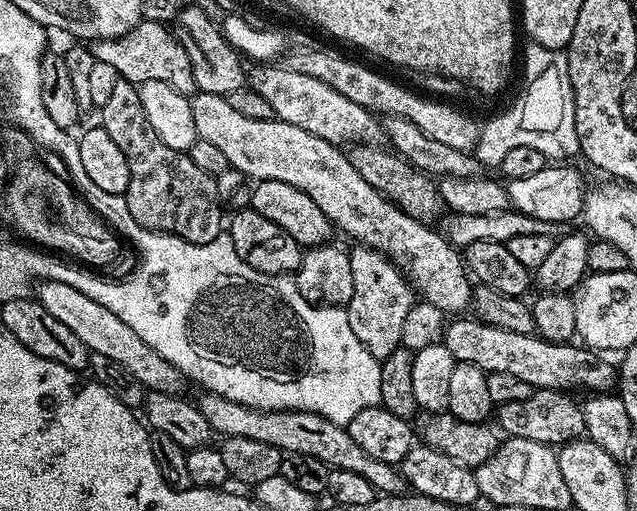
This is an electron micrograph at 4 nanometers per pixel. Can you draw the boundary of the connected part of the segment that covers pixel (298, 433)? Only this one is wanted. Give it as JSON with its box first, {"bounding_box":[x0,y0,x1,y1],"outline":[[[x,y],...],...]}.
{"bounding_box":[195,392,407,495],"outline":[[[205,392],[202,395],[201,399],[196,399],[195,404],[203,412],[203,416],[207,416],[207,424],[211,424],[211,428],[218,435],[225,438],[243,436],[247,440],[263,440],[263,444],[277,446],[285,454],[315,456],[315,460],[323,460],[323,464],[327,464],[330,468],[348,468],[351,472],[359,472],[359,476],[364,476],[377,489],[378,495],[406,493],[407,483],[397,466],[387,464],[383,460],[375,460],[375,456],[367,456],[367,452],[363,452],[363,448],[359,448],[359,444],[355,444],[355,440],[351,440],[346,427],[335,424],[315,412],[303,412],[302,410],[256,410],[247,404],[235,404],[235,400],[227,400],[218,394]]]}

